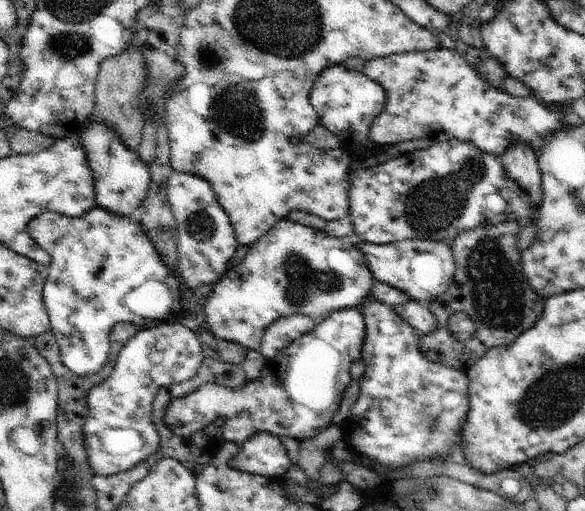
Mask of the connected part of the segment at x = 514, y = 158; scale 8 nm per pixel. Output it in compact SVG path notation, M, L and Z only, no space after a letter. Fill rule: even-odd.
M515 143L500 157L503 169L509 179L513 179L529 197L533 207L539 211L543 203L542 177L537 154L529 143Z

